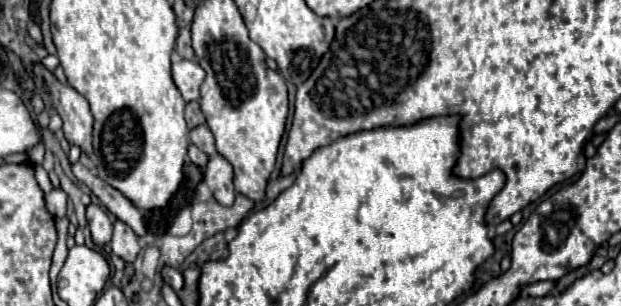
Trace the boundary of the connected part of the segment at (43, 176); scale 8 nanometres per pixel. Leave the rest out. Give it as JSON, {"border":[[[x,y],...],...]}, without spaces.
{"border":[[[34,166],[34,176],[36,176],[36,182],[38,186],[44,190],[44,192],[50,192],[52,190],[52,184],[50,184],[50,178],[48,178],[48,172],[42,168],[42,166]]]}

